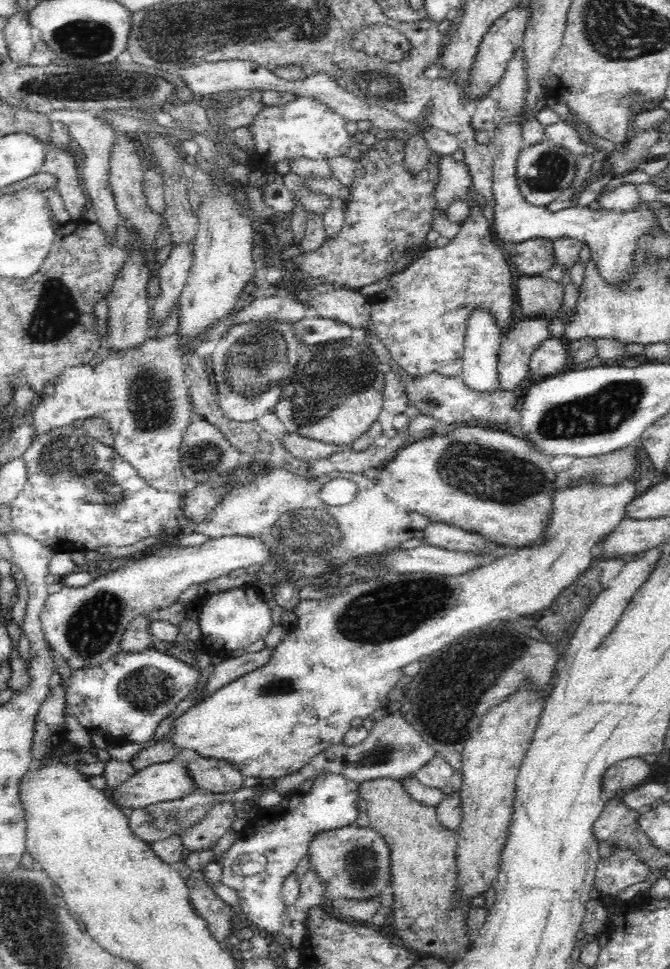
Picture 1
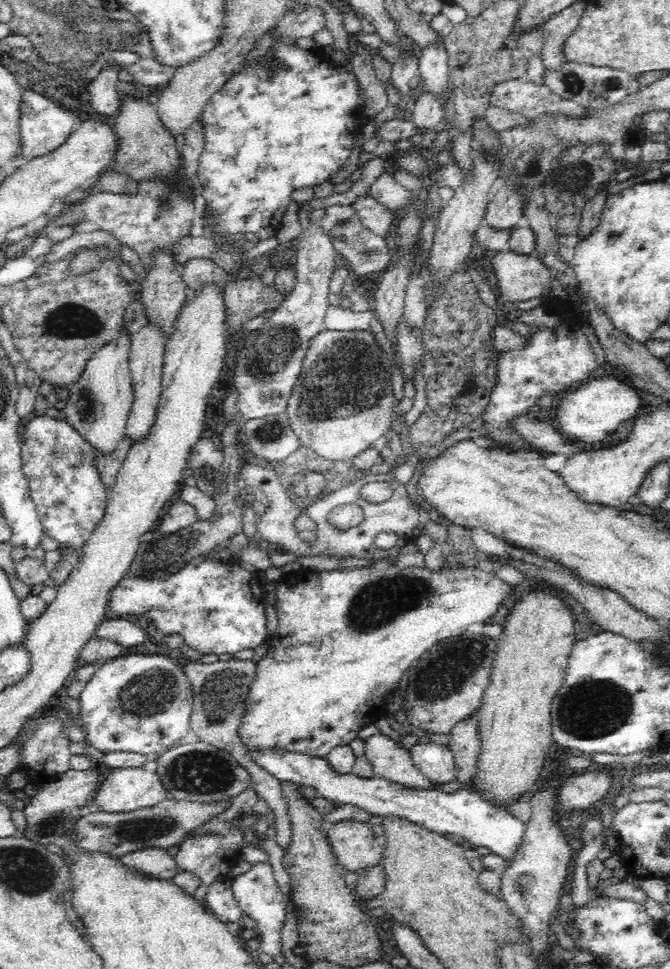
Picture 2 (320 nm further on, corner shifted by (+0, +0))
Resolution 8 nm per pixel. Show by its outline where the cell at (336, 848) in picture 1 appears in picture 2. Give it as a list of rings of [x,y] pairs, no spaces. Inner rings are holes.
[[[354,820],[338,822],[330,828],[327,838],[338,865],[346,872],[373,868],[383,857],[383,847],[368,824]]]

